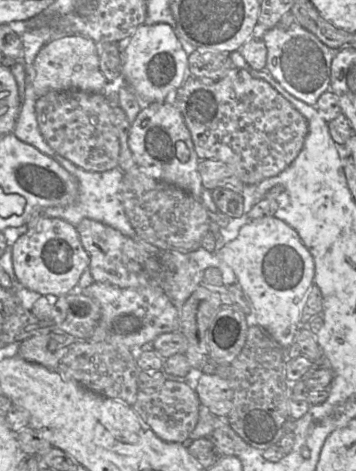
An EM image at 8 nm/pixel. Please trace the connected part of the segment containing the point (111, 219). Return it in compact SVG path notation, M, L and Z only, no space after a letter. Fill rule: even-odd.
M58 153L55 155L55 160L67 167L78 178L76 179L79 187L77 200L70 206L44 208L37 213L41 213L41 216L65 220L74 226L77 226L85 218L93 219L113 227L128 237L137 238L124 211L121 199L121 184L124 172L119 166L104 172L91 172L76 166Z

